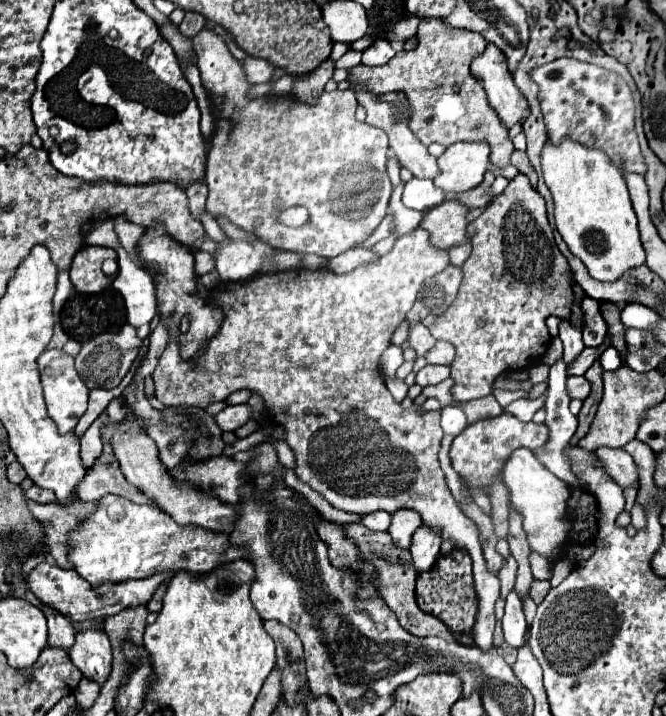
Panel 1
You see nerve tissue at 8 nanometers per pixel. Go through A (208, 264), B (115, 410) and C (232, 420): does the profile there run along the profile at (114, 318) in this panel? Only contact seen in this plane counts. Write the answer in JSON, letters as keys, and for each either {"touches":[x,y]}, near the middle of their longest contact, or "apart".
{"A":"apart","B":"apart","C":"apart"}

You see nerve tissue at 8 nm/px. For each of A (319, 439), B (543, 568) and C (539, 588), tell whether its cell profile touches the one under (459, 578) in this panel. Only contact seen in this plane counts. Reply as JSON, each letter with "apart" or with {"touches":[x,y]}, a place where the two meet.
{"A":{"touches":[474,590]},"B":"apart","C":"apart"}

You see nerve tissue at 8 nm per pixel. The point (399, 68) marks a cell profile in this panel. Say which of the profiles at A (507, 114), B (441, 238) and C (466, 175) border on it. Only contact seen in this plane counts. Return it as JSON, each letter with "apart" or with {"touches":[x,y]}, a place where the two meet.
{"A":{"touches":[486,93]},"B":"apart","C":{"touches":[474,141]}}

